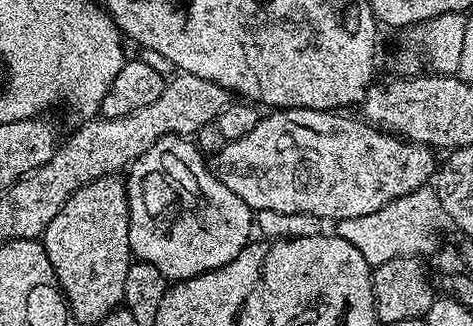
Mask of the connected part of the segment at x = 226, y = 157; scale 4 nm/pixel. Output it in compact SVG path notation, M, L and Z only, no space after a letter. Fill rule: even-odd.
M289 107L286 109L275 109L270 113L264 114L257 125L253 125L253 130L245 133L245 137L232 139L227 142L225 149L221 153L213 156L213 170L216 177L225 185L225 189L233 189L241 201L251 208L252 212L271 209L278 213L287 214L312 214L322 221L338 221L345 218L362 217L365 214L374 213L382 206L388 205L395 198L403 197L406 194L413 193L419 187L426 187L432 182L433 176L437 170L436 152L426 145L416 145L410 141L404 141L402 138L394 137L392 134L384 133L380 128L364 121L362 118L350 119L350 114L336 113L333 111L314 111L304 107Z

